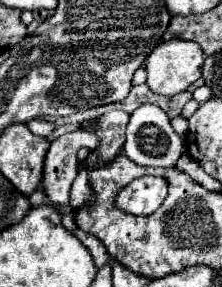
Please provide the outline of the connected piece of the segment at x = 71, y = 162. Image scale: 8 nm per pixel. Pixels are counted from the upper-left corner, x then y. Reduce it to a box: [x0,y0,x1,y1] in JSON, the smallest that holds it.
[43,130,97,206]

